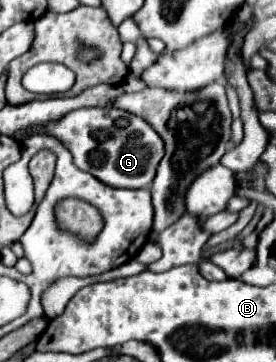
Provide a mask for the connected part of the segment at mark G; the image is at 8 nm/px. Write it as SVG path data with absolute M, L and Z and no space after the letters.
M79 108L51 124L51 134L73 154L75 166L113 188L149 188L163 158L161 136L139 116L119 108Z

